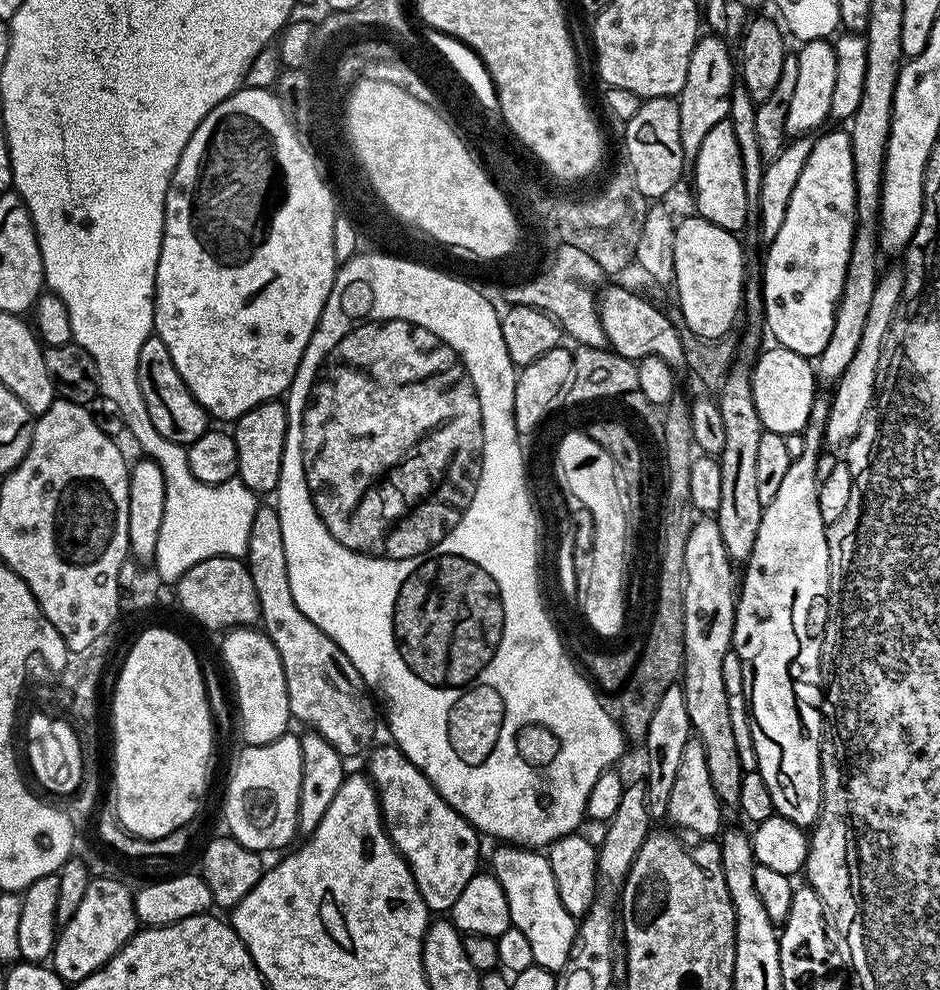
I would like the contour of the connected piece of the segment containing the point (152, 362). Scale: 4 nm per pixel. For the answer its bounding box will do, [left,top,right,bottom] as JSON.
[138,335,210,446]

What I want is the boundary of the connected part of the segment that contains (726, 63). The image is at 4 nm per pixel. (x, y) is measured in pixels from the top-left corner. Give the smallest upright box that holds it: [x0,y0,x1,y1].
[678,35,737,156]

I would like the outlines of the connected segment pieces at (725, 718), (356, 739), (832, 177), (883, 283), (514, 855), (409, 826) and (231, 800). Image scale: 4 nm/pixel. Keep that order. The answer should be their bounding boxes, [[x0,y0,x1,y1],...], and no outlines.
[[682,518,745,805],[246,507,376,757],[762,131,856,358],[824,267,905,448],[491,846,577,974],[366,743,481,913],[224,734,302,854]]

